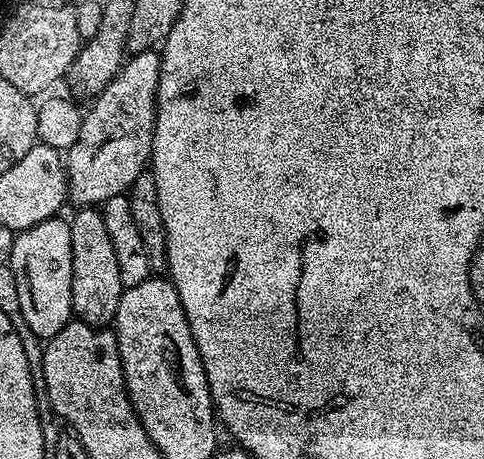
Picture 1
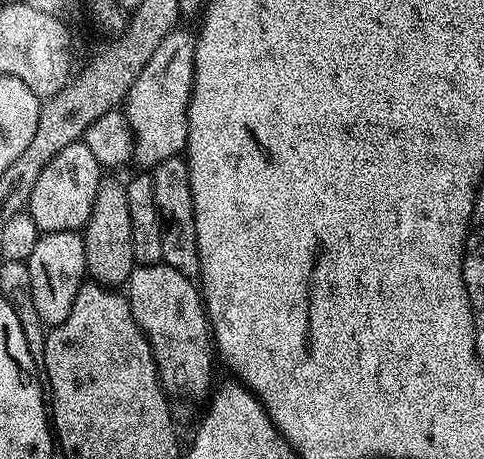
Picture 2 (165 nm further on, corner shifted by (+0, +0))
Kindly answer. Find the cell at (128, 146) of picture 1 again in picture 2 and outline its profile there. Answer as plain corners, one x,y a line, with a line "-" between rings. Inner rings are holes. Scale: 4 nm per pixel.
177,30
162,38
162,46
154,50
150,62
130,86
122,105
134,141
134,160
144,170
151,170
166,158
183,153
188,142
188,103
194,82
194,50
196,36

